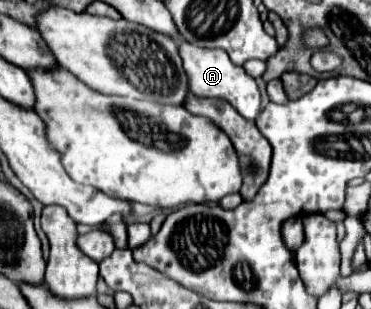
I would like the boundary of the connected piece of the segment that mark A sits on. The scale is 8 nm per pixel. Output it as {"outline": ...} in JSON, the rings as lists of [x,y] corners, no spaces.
{"outline":[[[181,41],[179,43],[179,55],[183,59],[183,69],[189,75],[189,91],[197,97],[219,97],[229,101],[245,119],[255,121],[261,107],[261,95],[257,89],[257,83],[251,75],[245,73],[243,67],[237,67],[231,63],[229,55],[221,49],[205,49],[205,47],[193,47],[191,43]]]}

